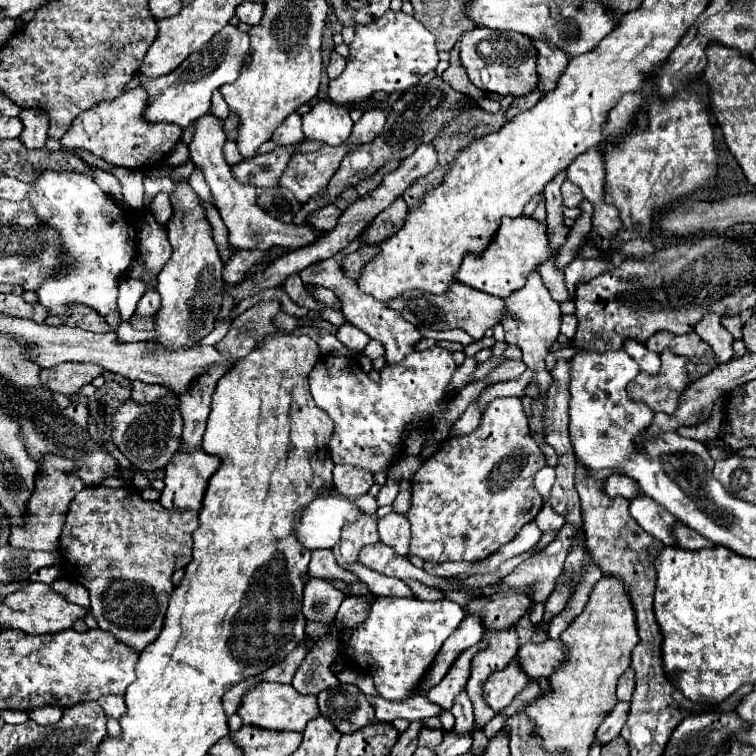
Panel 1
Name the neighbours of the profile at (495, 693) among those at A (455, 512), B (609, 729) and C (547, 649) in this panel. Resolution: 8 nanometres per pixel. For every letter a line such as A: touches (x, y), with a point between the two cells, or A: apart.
A: apart
B: apart
C: touches (522, 668)

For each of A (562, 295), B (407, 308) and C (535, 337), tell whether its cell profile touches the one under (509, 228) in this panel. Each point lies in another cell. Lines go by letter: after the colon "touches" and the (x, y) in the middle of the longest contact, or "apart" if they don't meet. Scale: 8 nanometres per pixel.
A: touches (545, 261)
B: touches (479, 289)
C: touches (522, 286)

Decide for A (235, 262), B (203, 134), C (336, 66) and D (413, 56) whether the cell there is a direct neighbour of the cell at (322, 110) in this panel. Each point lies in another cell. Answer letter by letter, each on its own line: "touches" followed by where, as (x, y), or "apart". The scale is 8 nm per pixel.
A: apart
B: apart
C: apart
D: touches (337, 103)

